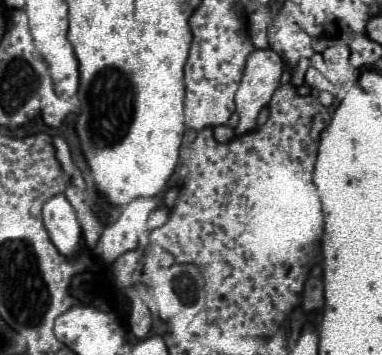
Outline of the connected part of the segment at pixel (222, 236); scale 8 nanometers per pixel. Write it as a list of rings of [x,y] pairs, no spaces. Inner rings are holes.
[[[284,72],[281,77],[280,88],[274,92],[270,104],[268,104],[268,110],[270,110],[270,118],[264,126],[244,134],[244,136],[236,136],[234,140],[226,142],[226,144],[220,144],[214,140],[212,136],[212,128],[204,128],[198,132],[196,140],[190,144],[190,172],[188,172],[188,180],[184,184],[184,188],[180,190],[172,210],[170,210],[170,218],[168,222],[162,226],[162,228],[156,228],[152,230],[150,238],[160,244],[164,250],[168,250],[176,262],[188,262],[188,264],[196,264],[200,266],[202,274],[204,274],[204,280],[206,280],[206,306],[208,306],[208,318],[210,322],[226,328],[226,330],[232,330],[234,332],[244,332],[244,336],[274,336],[276,330],[280,328],[280,324],[284,322],[284,318],[292,312],[292,308],[296,308],[302,300],[302,290],[304,290],[304,282],[306,282],[306,276],[310,272],[308,266],[312,266],[314,262],[314,256],[316,256],[316,248],[318,248],[318,242],[305,242],[305,240],[320,241],[322,244],[322,237],[324,233],[324,210],[322,210],[322,200],[316,192],[316,186],[312,182],[312,172],[314,172],[314,160],[316,160],[316,154],[318,154],[318,144],[320,144],[320,134],[322,130],[330,124],[330,110],[324,108],[316,96],[298,96],[296,94],[296,86],[290,82],[292,78],[291,72]]]

